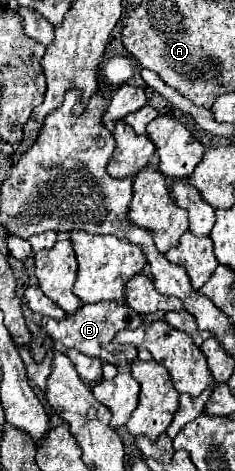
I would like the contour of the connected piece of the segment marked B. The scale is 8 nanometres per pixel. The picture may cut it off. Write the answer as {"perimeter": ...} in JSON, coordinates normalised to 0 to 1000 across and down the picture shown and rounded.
{"perimeter":[[[511,641],[366,645],[332,662],[298,667],[298,675],[272,675],[272,679],[230,679],[230,675],[179,671],[179,696],[213,718],[238,722],[247,739],[264,739],[264,743],[323,739],[332,747],[349,747],[366,756],[426,760],[434,769],[468,769],[485,777],[545,777],[587,756],[587,743],[570,735],[502,735],[502,730],[485,730],[477,726],[485,705],[502,705],[519,696],[587,696],[596,688],[604,688],[596,671],[570,658],[553,658],[536,645],[511,645]]]}

